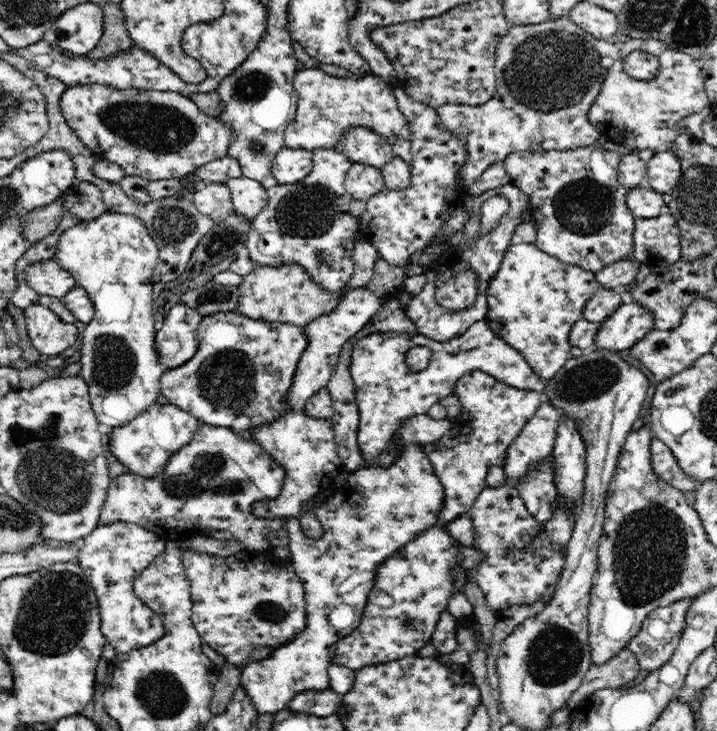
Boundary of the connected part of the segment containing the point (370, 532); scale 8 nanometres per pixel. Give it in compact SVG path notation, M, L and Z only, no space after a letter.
M410 444L396 458L396 462L390 468L380 466L368 466L367 469L351 472L348 484L333 491L333 495L316 507L316 518L320 521L323 534L319 539L312 539L301 531L300 521L297 517L288 518L285 529L289 536L289 549L291 552L290 563L293 565L296 575L300 578L305 590L307 608L306 628L296 634L286 645L274 649L268 658L262 662L249 662L241 672L240 687L247 690L247 697L254 702L255 709L260 715L274 715L288 707L288 703L297 694L305 690L326 690L329 686L328 667L333 662L335 644L338 640L338 632L332 628L328 616L330 612L340 606L356 606L358 618L363 616L367 601L375 584L378 566L386 558L392 556L399 547L408 544L415 539L422 530L428 530L430 526L438 525L438 516L444 505L445 490L441 481L437 478L428 456L421 446Z

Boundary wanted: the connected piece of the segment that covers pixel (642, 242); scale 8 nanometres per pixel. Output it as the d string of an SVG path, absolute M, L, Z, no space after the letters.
M665 211L654 218L635 219L633 232L635 245L630 257L639 260L639 262L652 265L656 271L664 271L669 265L680 260L680 228L677 220L672 218L672 215L667 214Z

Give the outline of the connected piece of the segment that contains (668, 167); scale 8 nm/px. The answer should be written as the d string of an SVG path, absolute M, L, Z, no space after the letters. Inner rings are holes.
M658 151L647 161L645 185L660 194L668 194L682 176L680 159L676 153L670 151Z

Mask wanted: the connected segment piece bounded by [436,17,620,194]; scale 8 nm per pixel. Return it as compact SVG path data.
M569 17L510 26L496 49L494 97L480 106L444 105L436 109L447 130L467 139L467 164L462 168L465 194L488 167L510 153L596 144L601 137L588 121L588 112L608 70L620 58L619 49L610 39L592 37Z

